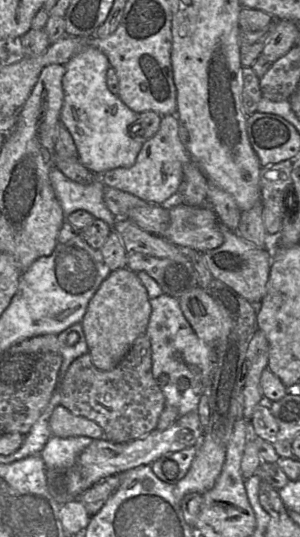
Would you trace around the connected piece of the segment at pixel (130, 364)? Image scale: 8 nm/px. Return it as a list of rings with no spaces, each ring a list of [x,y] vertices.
[[[145,333],[137,337],[125,357],[108,371],[96,368],[89,352],[76,358],[63,378],[60,405],[97,423],[103,429],[104,438],[114,443],[139,439],[155,430],[166,401],[152,375],[149,337]]]

